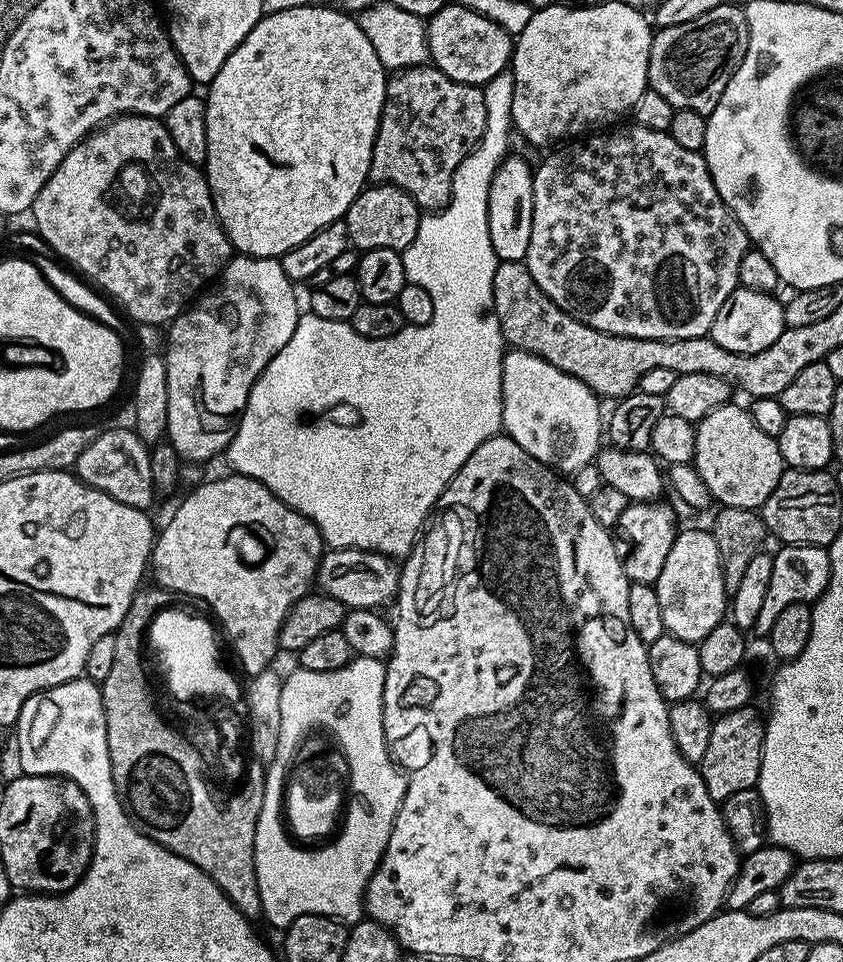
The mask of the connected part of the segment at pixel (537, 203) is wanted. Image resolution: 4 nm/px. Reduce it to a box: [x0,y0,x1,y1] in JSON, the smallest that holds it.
[526,122,750,340]

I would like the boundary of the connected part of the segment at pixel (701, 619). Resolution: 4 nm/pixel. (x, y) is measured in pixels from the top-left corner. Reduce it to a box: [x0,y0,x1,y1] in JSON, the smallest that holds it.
[654,528,730,645]

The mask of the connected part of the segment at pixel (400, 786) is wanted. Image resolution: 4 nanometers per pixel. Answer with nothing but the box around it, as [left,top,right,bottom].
[254,656,408,930]

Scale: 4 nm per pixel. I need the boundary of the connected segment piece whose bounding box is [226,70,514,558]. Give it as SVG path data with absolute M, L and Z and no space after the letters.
M505 70L490 78L490 82L483 85L486 98L486 130L477 142L472 153L469 154L454 170L452 183L452 201L445 208L424 214L420 217L418 234L414 234L414 242L405 248L402 255L404 269L409 281L423 282L430 286L434 298L434 318L422 326L406 326L398 334L381 340L362 338L352 329L347 320L331 320L318 318L311 314L301 315L294 334L290 334L290 342L274 354L274 358L262 370L262 374L254 382L250 390L250 398L246 402L246 410L236 427L234 438L226 449L228 464L237 476L249 476L262 482L271 490L283 504L289 504L295 512L303 512L309 520L316 523L316 529L328 546L351 546L361 548L367 552L380 552L384 556L393 558L407 557L416 547L426 528L426 521L431 517L437 500L448 488L449 482L466 466L466 458L482 446L491 436L501 431L504 419L502 418L502 362L506 351L506 341L500 323L496 317L496 309L492 307L492 287L494 286L494 270L498 263L494 254L494 246L490 246L490 226L488 225L488 199L490 198L490 182L494 182L494 174L498 166L509 155L508 135L513 135L512 103L514 102L514 78L511 71Z

